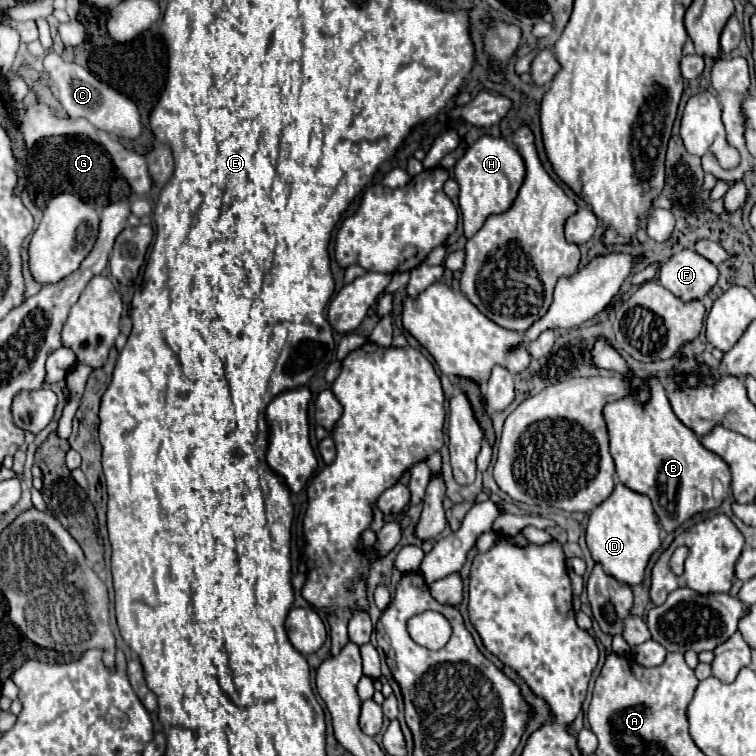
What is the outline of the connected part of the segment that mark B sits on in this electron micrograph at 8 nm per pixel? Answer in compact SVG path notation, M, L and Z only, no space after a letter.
M651 380L649 388L649 404L639 406L633 398L617 400L605 406L603 416L609 428L611 456L619 482L651 500L659 526L669 534L695 514L719 508L729 494L731 472L717 454L707 450L701 440L677 420L661 382Z

